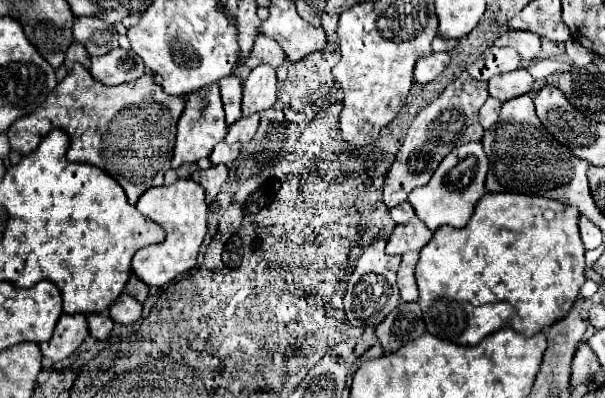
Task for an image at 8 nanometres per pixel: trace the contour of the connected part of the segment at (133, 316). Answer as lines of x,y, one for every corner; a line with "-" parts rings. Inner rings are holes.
126,292
120,294
120,298
110,308
110,318
116,324
128,326
128,324
134,324
140,316
142,316
142,304
136,298
128,296

